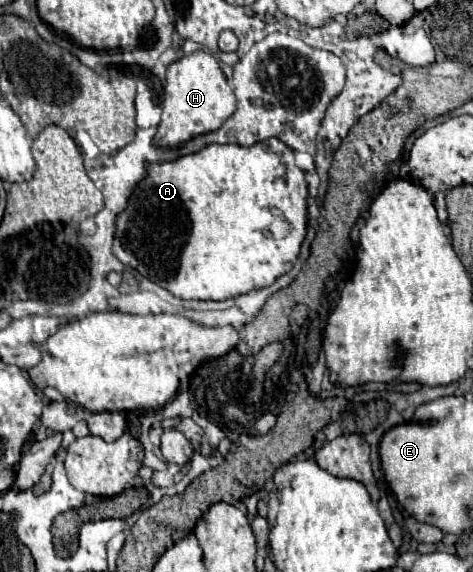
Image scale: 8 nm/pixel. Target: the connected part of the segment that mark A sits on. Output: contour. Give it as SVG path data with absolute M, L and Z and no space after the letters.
M270 138L252 146L238 144L210 144L198 152L180 156L172 162L146 162L146 178L138 182L132 196L128 198L128 206L116 216L116 232L114 232L114 256L134 270L138 270L144 278L154 284L170 290L174 296L182 300L226 300L240 294L246 294L254 288L270 286L278 276L292 270L294 260L298 258L300 244L306 236L306 194L308 184L304 180L304 172L294 164L294 152L280 140Z

